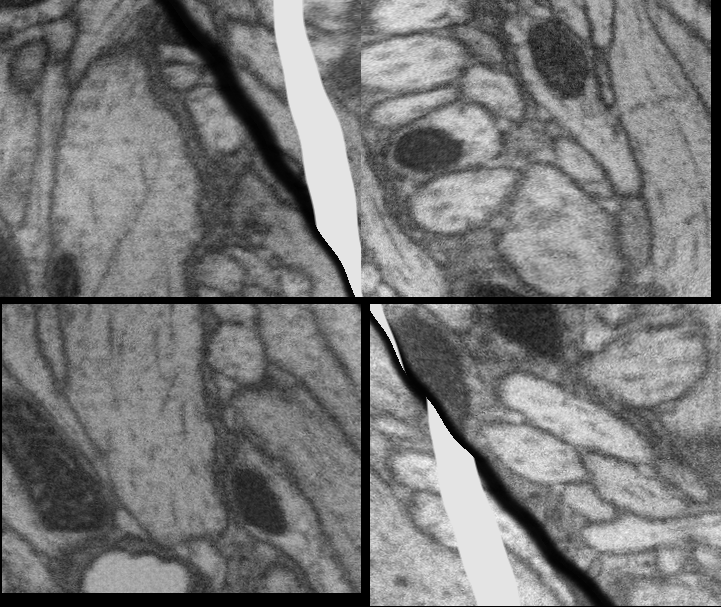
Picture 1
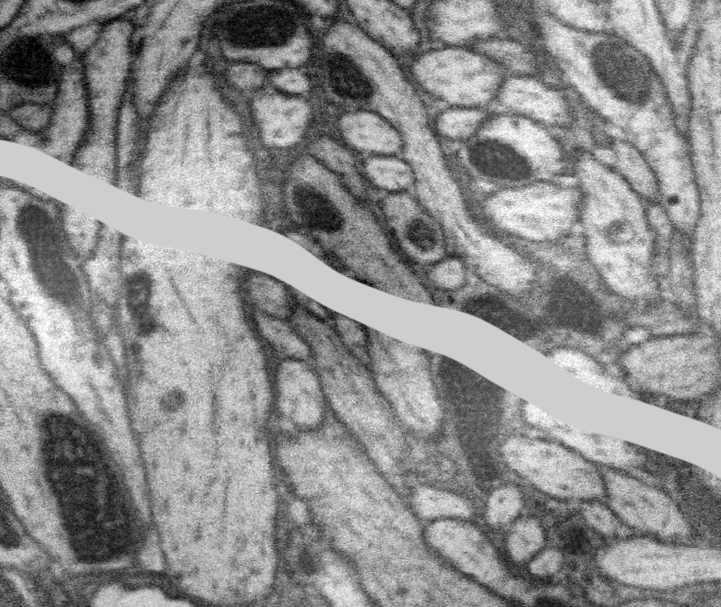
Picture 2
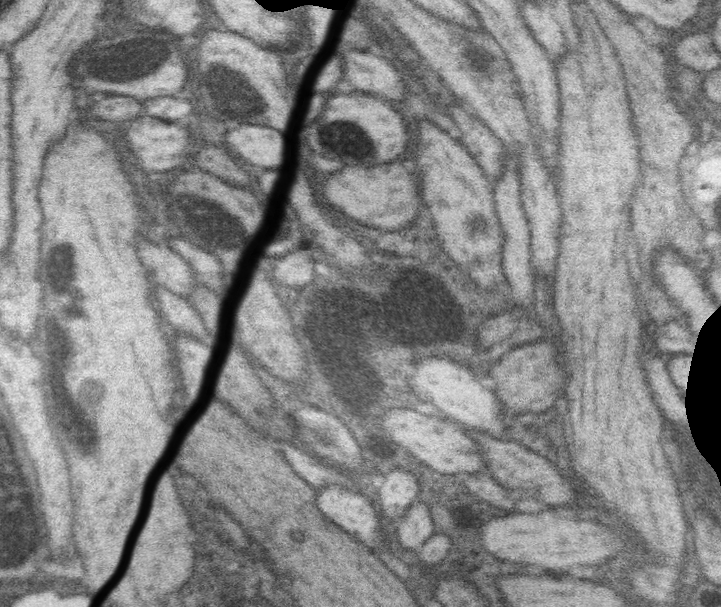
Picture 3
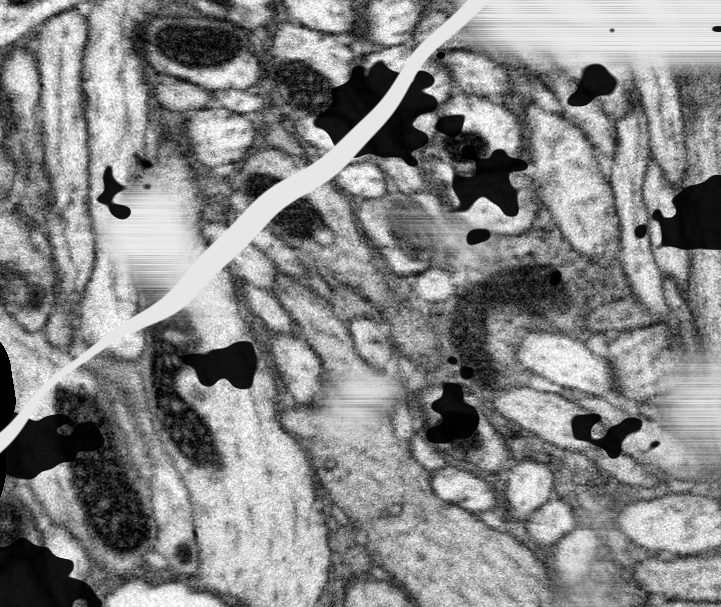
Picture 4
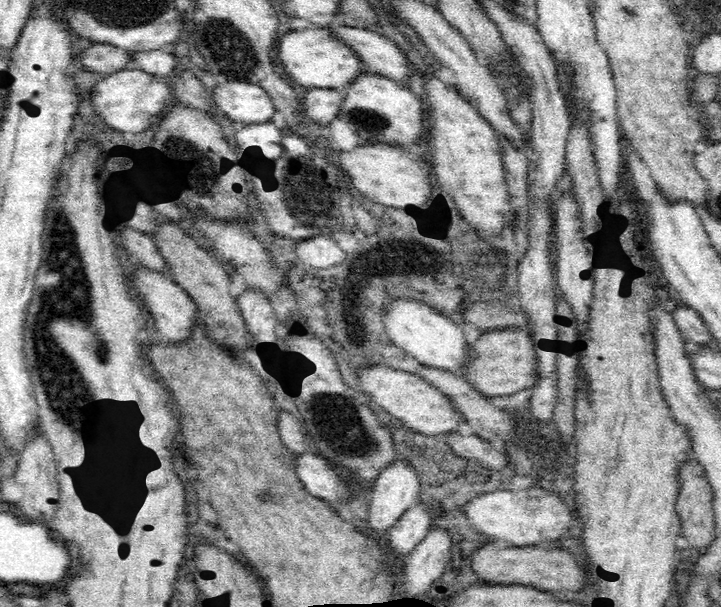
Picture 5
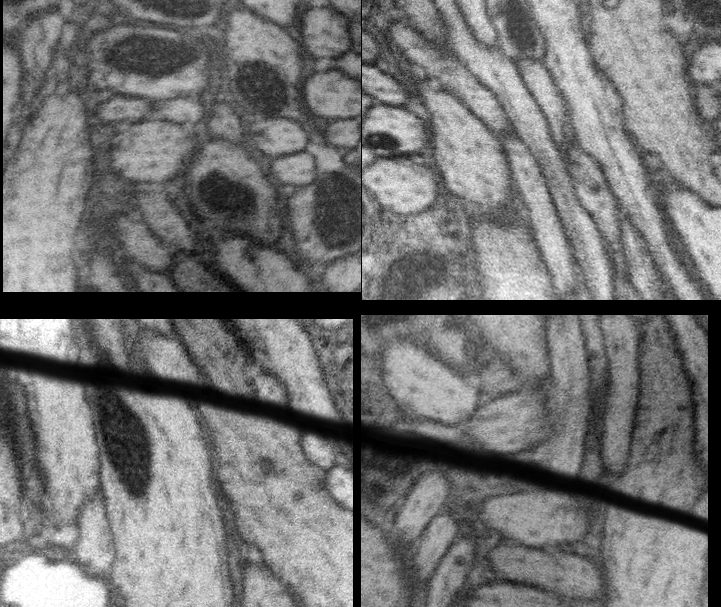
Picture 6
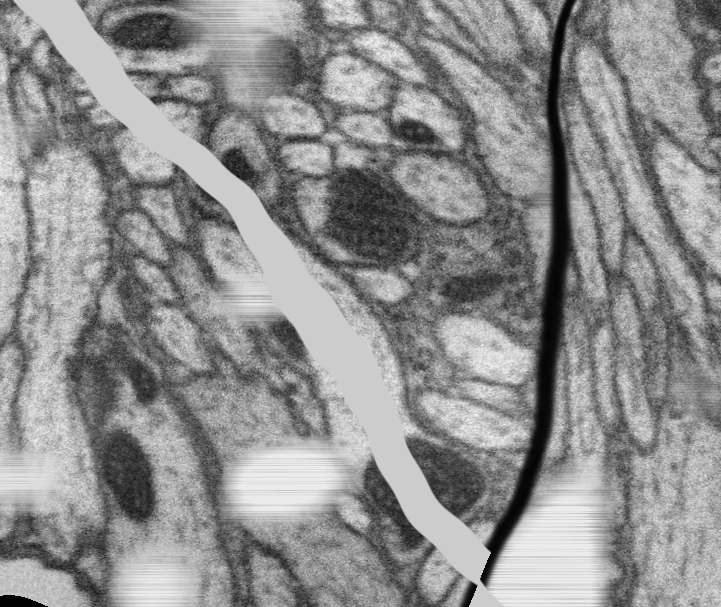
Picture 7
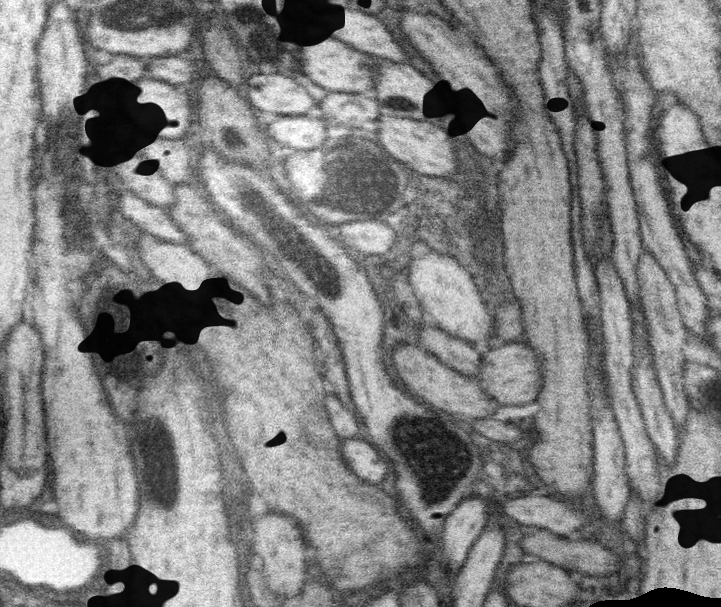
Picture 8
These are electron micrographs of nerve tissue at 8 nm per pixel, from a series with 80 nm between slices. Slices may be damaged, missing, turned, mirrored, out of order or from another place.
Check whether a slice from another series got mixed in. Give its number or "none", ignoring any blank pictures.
none

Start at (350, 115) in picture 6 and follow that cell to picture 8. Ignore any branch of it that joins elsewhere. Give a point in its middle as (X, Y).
(327, 63)

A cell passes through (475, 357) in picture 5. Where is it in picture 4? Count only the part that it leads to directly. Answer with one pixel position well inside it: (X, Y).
(641, 362)

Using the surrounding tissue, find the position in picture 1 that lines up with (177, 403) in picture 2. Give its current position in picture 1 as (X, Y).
(106, 366)

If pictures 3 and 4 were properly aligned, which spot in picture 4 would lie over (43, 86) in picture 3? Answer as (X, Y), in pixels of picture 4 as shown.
(117, 58)

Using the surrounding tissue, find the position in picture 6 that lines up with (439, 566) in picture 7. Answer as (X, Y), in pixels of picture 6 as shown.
(412, 522)

